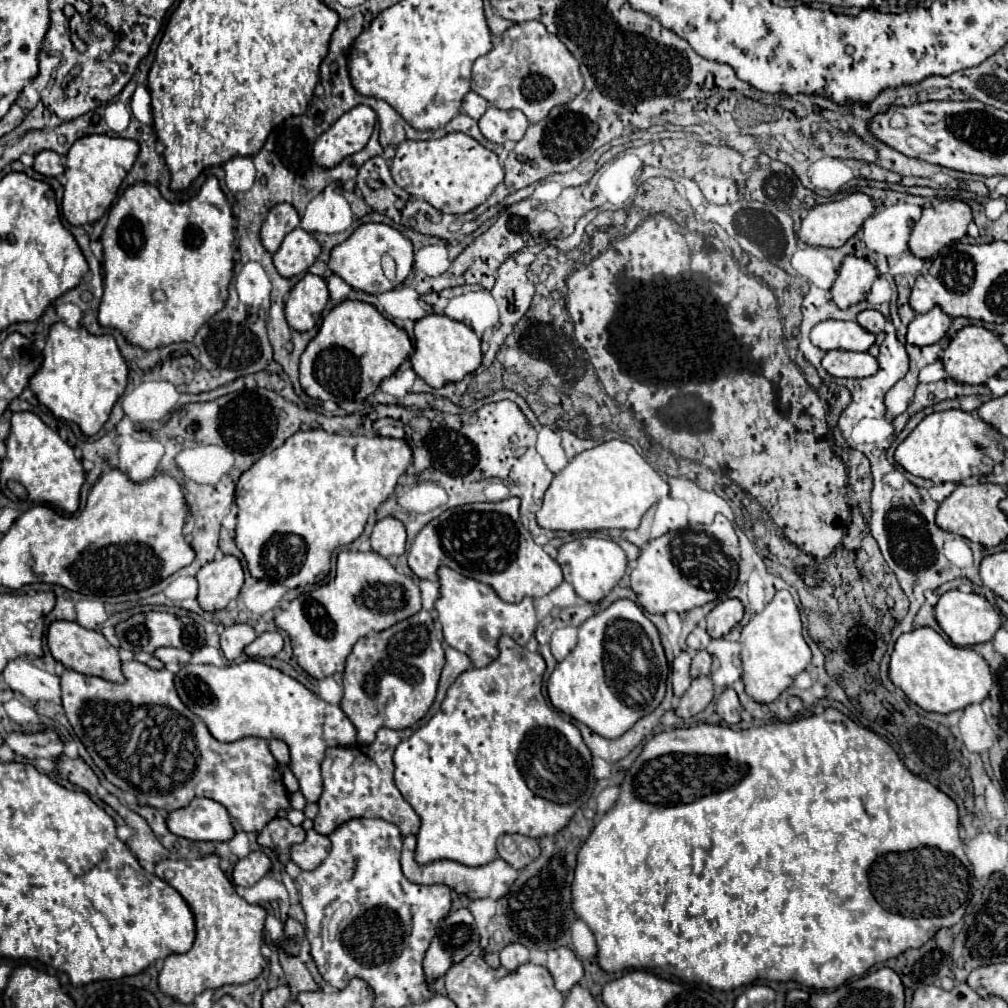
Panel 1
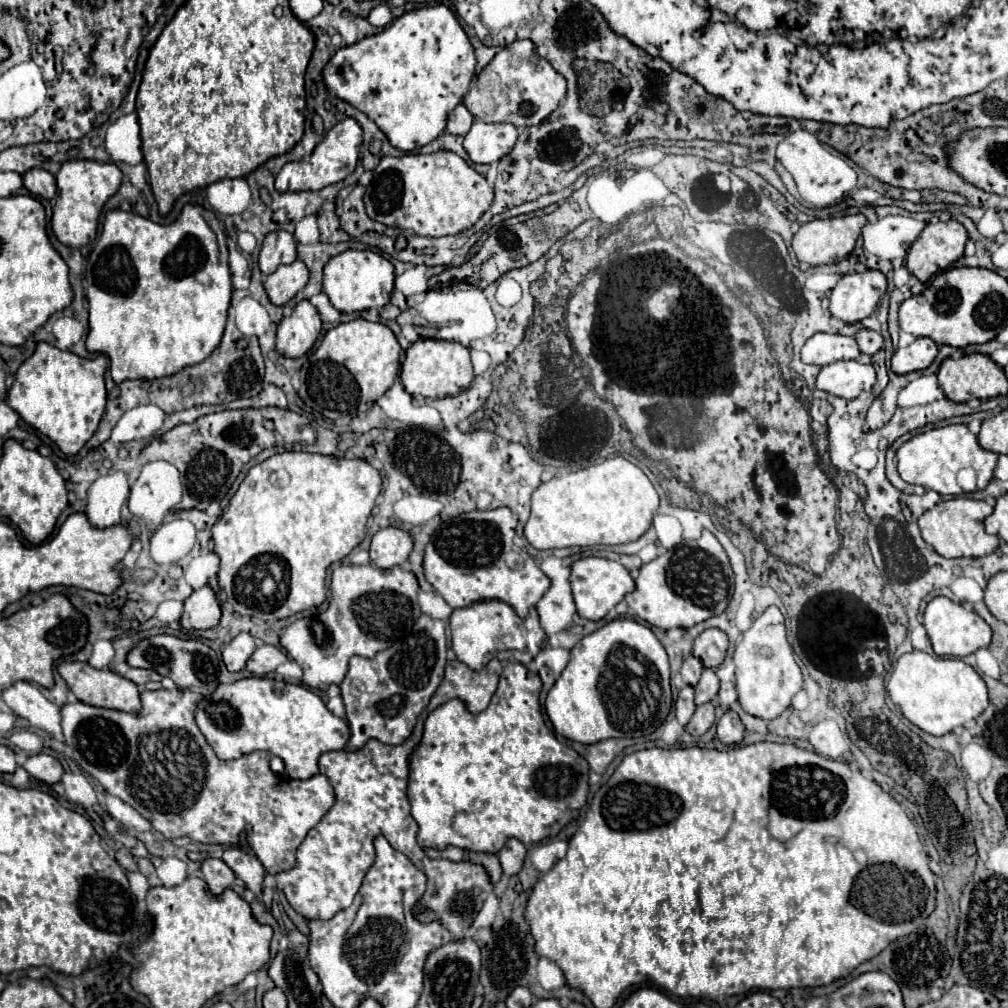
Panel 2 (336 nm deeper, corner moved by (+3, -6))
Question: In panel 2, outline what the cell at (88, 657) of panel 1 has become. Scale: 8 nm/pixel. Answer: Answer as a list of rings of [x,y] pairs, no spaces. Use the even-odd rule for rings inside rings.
[[[61,662],[57,666],[57,672],[67,682],[71,692],[79,700],[83,700],[85,704],[101,706],[101,708],[115,708],[115,710],[121,710],[121,712],[139,712],[139,708],[141,708],[137,684],[127,680],[127,678],[123,678],[123,676],[119,676],[117,672],[97,670],[87,662]]]

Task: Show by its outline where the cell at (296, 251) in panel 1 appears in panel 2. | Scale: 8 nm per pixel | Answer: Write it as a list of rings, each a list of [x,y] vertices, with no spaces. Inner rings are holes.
[[[297,258],[293,264],[281,264],[269,276],[265,276],[265,290],[269,300],[275,306],[287,304],[305,284],[309,278],[309,268]]]

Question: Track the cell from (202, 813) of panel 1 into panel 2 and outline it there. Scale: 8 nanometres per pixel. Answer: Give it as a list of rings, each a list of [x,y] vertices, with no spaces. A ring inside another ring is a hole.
[[[229,846],[223,852],[223,862],[227,862],[227,866],[235,872],[235,876],[247,884],[247,888],[251,888],[255,894],[261,892],[265,870],[255,856],[249,856],[239,846]]]

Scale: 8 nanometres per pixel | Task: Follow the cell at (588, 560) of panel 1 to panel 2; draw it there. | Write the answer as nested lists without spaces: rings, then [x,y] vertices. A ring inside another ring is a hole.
[[[587,556],[587,558],[575,560],[571,566],[569,582],[573,588],[577,612],[581,618],[587,618],[587,620],[601,620],[615,604],[619,604],[623,600],[623,596],[627,592],[631,592],[635,588],[635,582],[625,566],[621,566],[615,560],[597,558],[597,556]]]

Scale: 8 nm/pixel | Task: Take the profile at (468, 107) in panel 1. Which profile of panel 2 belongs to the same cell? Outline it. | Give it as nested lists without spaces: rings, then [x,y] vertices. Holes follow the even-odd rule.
[[[455,106],[447,118],[447,132],[449,134],[457,134],[457,136],[465,136],[473,126],[473,114],[463,106]]]

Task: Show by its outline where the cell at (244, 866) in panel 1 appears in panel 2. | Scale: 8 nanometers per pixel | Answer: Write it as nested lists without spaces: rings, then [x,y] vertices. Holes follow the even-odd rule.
[[[207,858],[203,860],[201,864],[201,872],[203,872],[203,878],[205,882],[209,884],[211,892],[213,894],[221,894],[225,888],[229,888],[235,880],[235,874],[233,870],[223,862],[223,860],[217,860],[217,858]]]

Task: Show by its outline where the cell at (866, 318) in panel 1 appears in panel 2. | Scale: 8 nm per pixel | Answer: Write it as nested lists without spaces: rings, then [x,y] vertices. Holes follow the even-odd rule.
[[[863,328],[863,330],[859,330],[859,332],[855,334],[855,338],[857,338],[859,350],[861,350],[863,354],[873,356],[875,352],[879,352],[879,350],[883,348],[883,336],[881,336],[879,332],[873,332],[873,330]]]

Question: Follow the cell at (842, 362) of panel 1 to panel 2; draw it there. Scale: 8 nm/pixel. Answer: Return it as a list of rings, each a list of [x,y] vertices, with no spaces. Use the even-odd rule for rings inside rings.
[[[859,360],[833,362],[821,368],[815,386],[829,394],[841,398],[857,398],[863,392],[869,392],[875,384],[875,370],[871,364]]]

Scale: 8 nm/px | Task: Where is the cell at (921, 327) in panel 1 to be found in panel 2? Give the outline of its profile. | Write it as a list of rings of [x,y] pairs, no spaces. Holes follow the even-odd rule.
[[[927,336],[915,338],[913,344],[895,350],[895,354],[891,358],[891,368],[895,374],[925,370],[935,360],[937,352],[939,352],[939,348],[931,338],[927,338]]]

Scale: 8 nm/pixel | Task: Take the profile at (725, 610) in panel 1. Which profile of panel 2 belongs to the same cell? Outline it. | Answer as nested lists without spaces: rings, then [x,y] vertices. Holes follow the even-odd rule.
[[[707,628],[703,630],[693,644],[693,654],[699,656],[699,660],[707,668],[717,668],[727,652],[727,634],[719,628]]]

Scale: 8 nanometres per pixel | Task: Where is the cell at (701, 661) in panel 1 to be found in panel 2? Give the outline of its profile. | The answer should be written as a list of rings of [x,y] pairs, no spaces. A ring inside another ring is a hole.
[[[705,668],[699,682],[695,684],[695,704],[705,704],[705,702],[711,702],[715,700],[719,692],[719,678],[715,674],[713,668]]]

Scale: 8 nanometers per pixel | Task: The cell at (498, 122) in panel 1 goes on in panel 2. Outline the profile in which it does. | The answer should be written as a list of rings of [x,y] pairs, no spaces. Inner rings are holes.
[[[475,120],[465,136],[465,150],[477,164],[495,164],[513,150],[517,142],[517,128],[513,124],[487,124]]]

